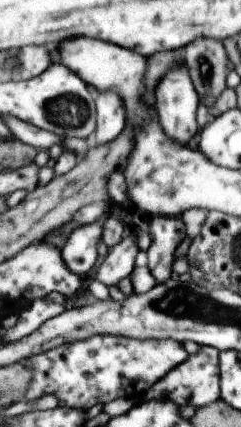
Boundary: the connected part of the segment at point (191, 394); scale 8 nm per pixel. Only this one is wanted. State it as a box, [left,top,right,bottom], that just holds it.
[143,346,219,408]

